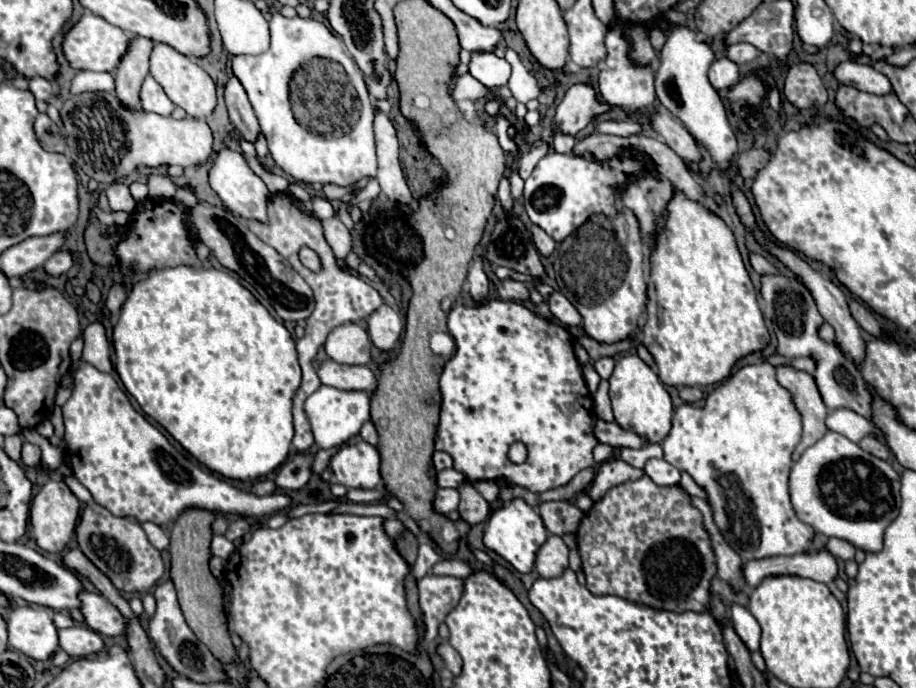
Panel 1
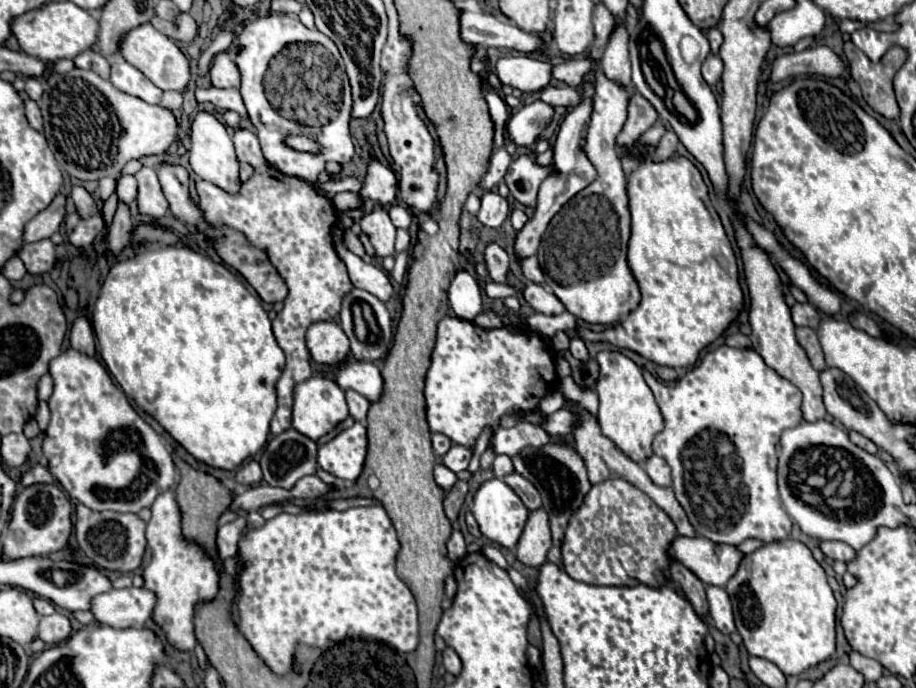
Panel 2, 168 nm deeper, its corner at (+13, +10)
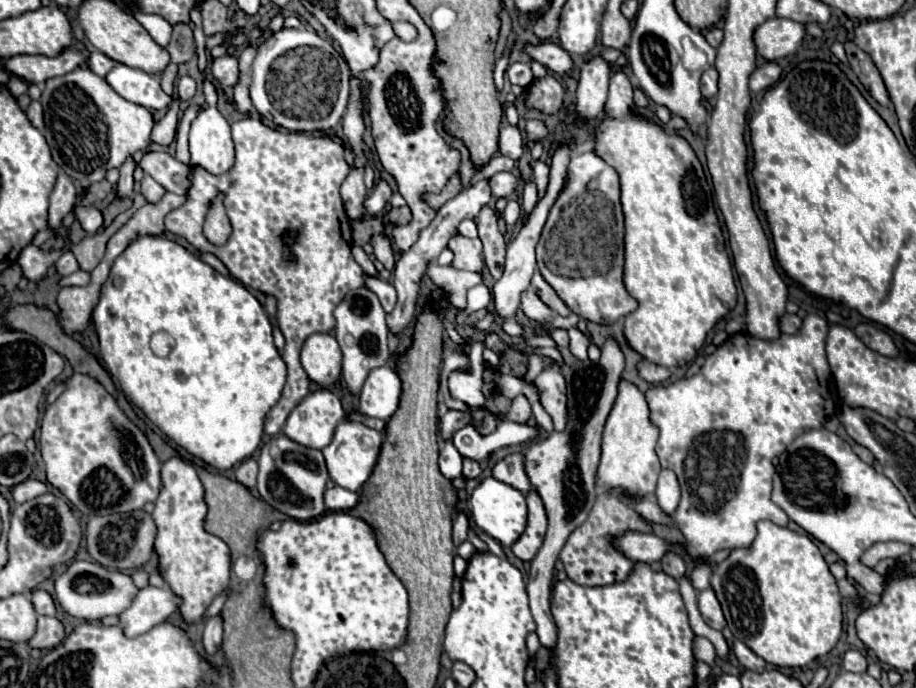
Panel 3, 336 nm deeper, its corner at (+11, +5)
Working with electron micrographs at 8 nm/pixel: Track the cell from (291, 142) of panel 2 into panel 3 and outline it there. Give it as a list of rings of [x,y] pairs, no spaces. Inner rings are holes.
[[[243,118],[243,120],[235,122],[235,124],[231,126],[231,130],[233,130],[233,142],[235,142],[235,152],[237,152],[237,160],[235,160],[233,170],[229,170],[229,174],[223,174],[223,176],[211,176],[209,172],[205,172],[205,170],[201,170],[201,168],[193,168],[193,182],[191,182],[191,188],[189,188],[189,192],[187,192],[187,202],[185,202],[183,206],[171,210],[171,212],[165,216],[165,228],[167,228],[167,232],[185,238],[185,240],[187,240],[189,244],[193,244],[197,250],[211,252],[211,254],[219,256],[219,260],[227,266],[227,270],[231,272],[231,276],[233,276],[235,280],[243,282],[245,286],[249,286],[249,288],[253,288],[253,290],[261,290],[263,294],[273,294],[273,296],[277,298],[277,324],[279,324],[279,328],[281,328],[281,332],[283,332],[283,336],[285,336],[283,360],[285,360],[285,364],[287,364],[287,382],[285,382],[285,386],[283,386],[283,392],[281,392],[279,402],[269,410],[267,420],[265,420],[265,432],[271,434],[271,436],[275,436],[275,434],[279,434],[279,432],[283,430],[283,426],[285,426],[285,422],[287,422],[287,416],[289,416],[291,410],[297,406],[297,402],[301,402],[301,398],[305,398],[307,392],[309,392],[311,380],[309,380],[309,376],[305,374],[305,370],[303,370],[303,366],[301,366],[301,360],[299,360],[299,352],[301,352],[301,346],[303,346],[305,338],[307,338],[309,334],[315,334],[315,332],[331,332],[333,326],[335,326],[335,316],[333,316],[335,306],[345,298],[345,294],[347,294],[351,288],[361,288],[361,286],[363,286],[363,268],[361,268],[361,266],[353,260],[353,256],[351,256],[351,220],[349,220],[349,216],[347,216],[347,212],[345,212],[345,208],[343,208],[343,200],[341,200],[341,196],[339,196],[339,186],[341,186],[341,182],[345,180],[345,176],[349,174],[349,164],[347,164],[345,158],[343,158],[343,152],[345,152],[343,146],[337,144],[337,142],[333,142],[329,136],[323,136],[323,134],[291,134],[291,132],[281,132],[281,130],[273,130],[273,128],[265,126],[263,122],[259,122],[259,120],[255,120],[255,118]],[[217,192],[225,192],[223,204],[225,204],[225,212],[227,212],[227,216],[229,216],[229,220],[231,220],[231,228],[233,228],[229,240],[227,240],[221,248],[217,248],[215,244],[211,244],[211,242],[203,236],[203,220],[205,220],[205,214],[207,214],[207,206],[209,206],[209,200],[215,198]]]

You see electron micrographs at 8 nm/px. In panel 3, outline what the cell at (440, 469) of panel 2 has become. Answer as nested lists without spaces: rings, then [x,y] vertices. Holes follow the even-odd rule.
[[[453,442],[441,444],[441,454],[439,454],[439,470],[447,480],[455,480],[461,476],[461,454],[457,454],[457,448]]]

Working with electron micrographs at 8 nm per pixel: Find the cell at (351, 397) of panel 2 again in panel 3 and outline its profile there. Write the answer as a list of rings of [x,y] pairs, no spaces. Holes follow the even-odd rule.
[[[357,288],[351,290],[343,298],[343,302],[335,308],[335,318],[337,318],[335,338],[343,350],[343,378],[347,382],[349,392],[353,396],[359,396],[369,370],[377,366],[385,366],[391,358],[389,344],[387,344],[389,328],[385,322],[385,310],[381,308],[377,296],[371,290]],[[363,344],[367,344],[367,350],[363,350]]]

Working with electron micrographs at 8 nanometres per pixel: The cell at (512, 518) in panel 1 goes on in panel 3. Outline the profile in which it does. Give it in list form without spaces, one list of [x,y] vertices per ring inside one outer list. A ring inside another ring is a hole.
[[[493,476],[481,480],[481,484],[471,494],[471,514],[475,524],[495,538],[501,546],[513,546],[525,530],[527,524],[527,502],[519,490],[513,490],[509,484],[495,480]]]

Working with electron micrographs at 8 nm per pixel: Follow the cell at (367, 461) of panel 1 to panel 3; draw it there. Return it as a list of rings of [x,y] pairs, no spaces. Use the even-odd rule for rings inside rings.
[[[343,420],[335,428],[331,444],[321,450],[323,456],[325,456],[325,462],[327,462],[327,470],[329,470],[331,480],[335,484],[351,490],[351,492],[359,492],[363,488],[365,480],[369,478],[375,462],[377,462],[381,440],[383,440],[381,432],[377,432],[373,428],[367,428],[365,424],[359,424],[359,422],[345,422]]]

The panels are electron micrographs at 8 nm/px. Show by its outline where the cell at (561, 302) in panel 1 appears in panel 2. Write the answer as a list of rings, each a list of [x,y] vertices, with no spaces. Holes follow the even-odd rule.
[[[527,283],[523,287],[523,297],[525,301],[537,311],[537,313],[543,313],[543,315],[559,315],[565,311],[563,303],[549,291],[545,289],[543,285],[537,285],[537,283]]]

